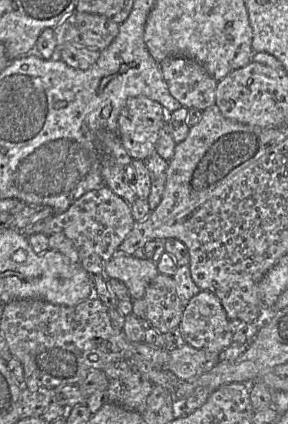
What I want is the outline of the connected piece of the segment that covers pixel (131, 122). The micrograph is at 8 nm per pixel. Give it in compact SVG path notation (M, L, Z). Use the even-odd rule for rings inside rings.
M146 96L127 101L118 117L118 134L132 159L144 161L156 152L160 129L168 115L159 102Z

